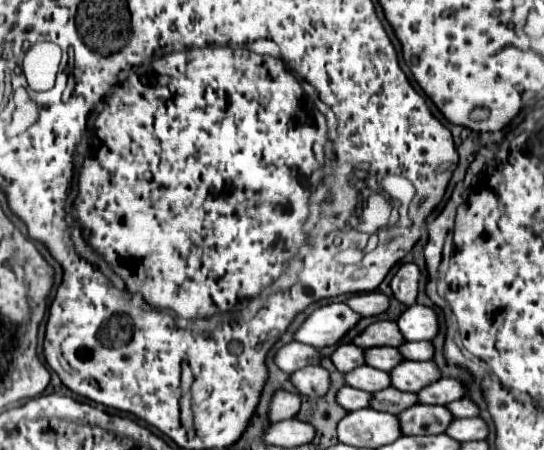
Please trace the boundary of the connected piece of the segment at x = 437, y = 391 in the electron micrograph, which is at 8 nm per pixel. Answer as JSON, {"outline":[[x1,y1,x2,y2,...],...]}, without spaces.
{"outline":[[441,378,435,384,429,384,425,390,417,392,419,402,421,404,449,404,455,400,461,400,463,396,467,396,467,388,461,380,457,378]]}

